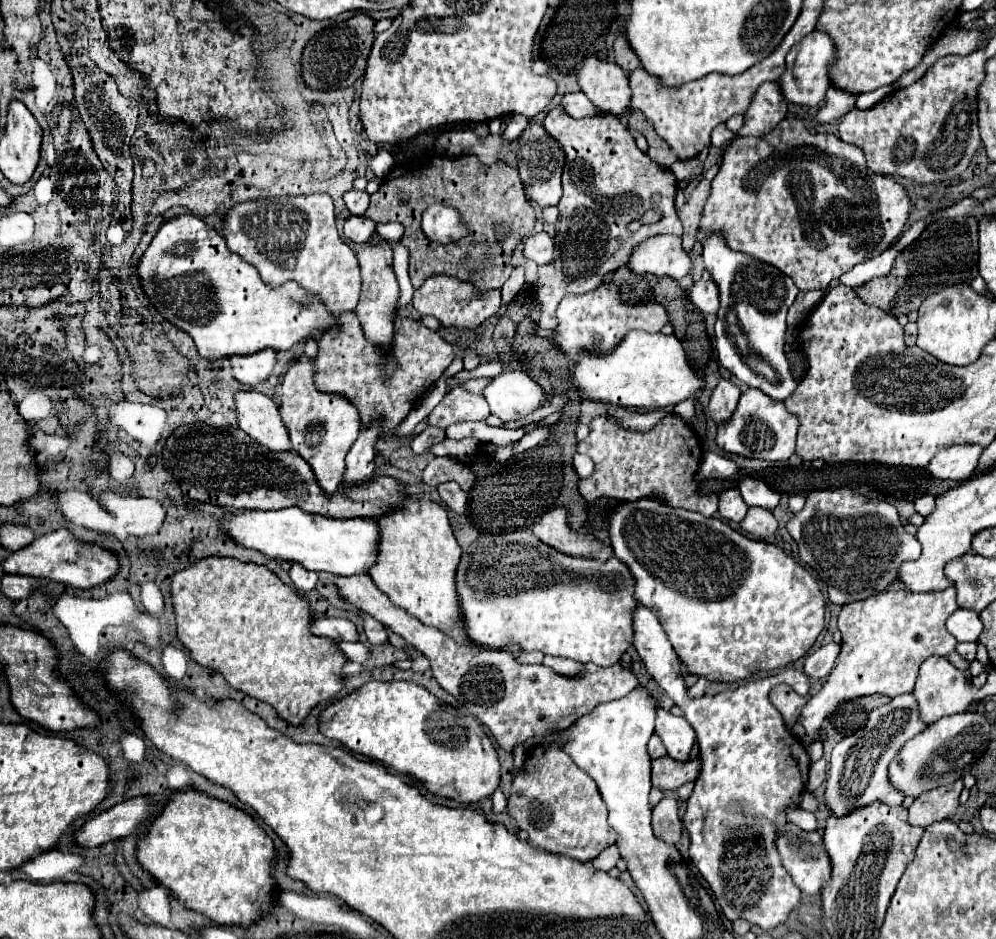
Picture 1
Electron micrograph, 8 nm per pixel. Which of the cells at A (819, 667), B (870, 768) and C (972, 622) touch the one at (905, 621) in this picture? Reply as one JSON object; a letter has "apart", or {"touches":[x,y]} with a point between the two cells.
{"A":{"touches":[834,662]},"B":{"touches":[900,694]},"C":{"touches":[947,628]}}

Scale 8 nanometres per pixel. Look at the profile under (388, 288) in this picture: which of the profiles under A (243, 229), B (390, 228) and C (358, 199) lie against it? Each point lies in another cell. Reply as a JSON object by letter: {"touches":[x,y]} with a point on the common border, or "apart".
{"A":{"touches":[361,279]},"B":{"touches":[385,241]},"C":"apart"}

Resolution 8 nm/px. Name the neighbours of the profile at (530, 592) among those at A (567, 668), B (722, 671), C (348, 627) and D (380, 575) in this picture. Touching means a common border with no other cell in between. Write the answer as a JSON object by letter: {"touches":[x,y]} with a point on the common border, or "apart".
{"A":{"touches":[566,656]},"B":{"touches":[630,575]},"C":"apart","D":{"touches":[459,605]}}

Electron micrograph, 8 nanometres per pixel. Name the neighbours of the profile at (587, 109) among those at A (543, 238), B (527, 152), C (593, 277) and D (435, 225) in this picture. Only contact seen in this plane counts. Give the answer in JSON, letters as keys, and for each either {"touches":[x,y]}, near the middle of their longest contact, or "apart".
{"A":"apart","B":"apart","C":{"touches":[578,118]},"D":"apart"}

